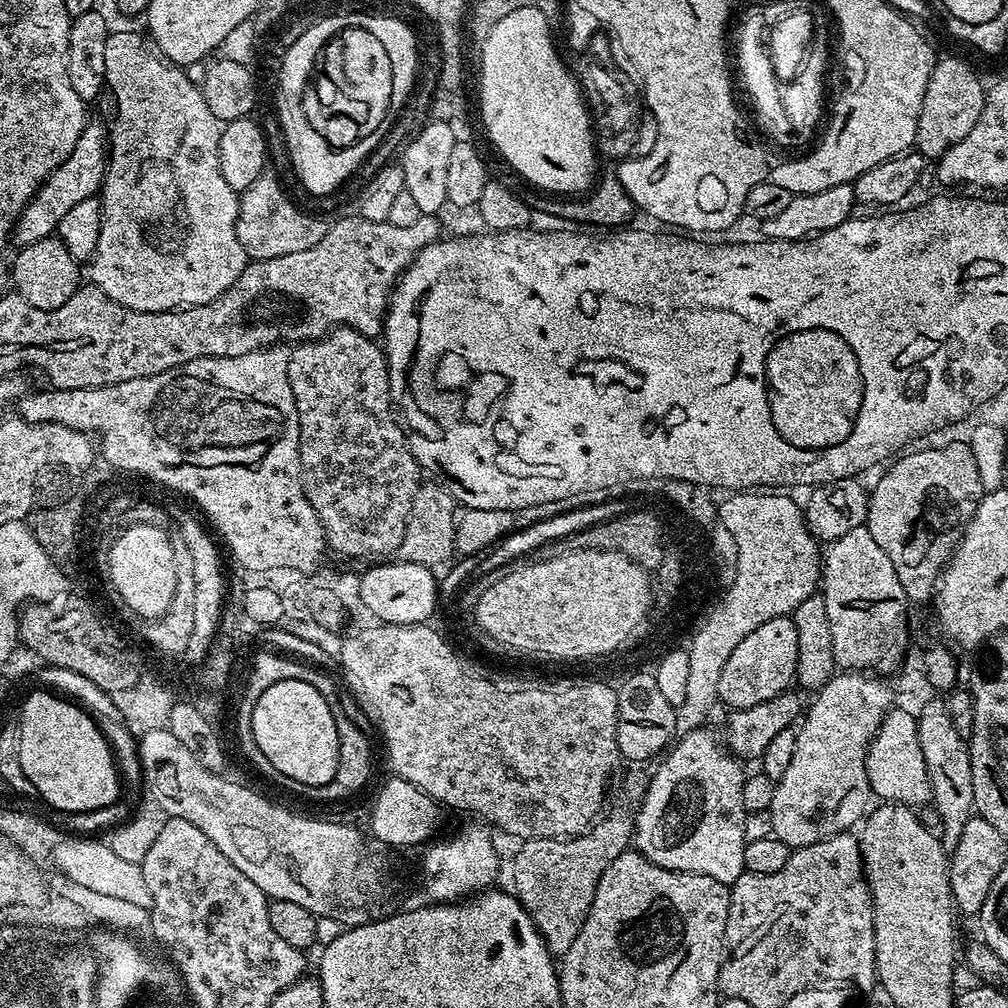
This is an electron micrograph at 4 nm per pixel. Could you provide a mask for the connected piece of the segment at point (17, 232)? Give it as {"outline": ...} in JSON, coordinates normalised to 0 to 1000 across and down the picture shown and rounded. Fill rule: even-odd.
{"outline":[[[91,121],[84,122],[83,128],[81,129],[81,133],[77,137],[77,141],[73,145],[73,149],[69,149],[69,157],[65,157],[65,161],[62,161],[62,165],[58,165],[54,168],[53,171],[49,173],[49,175],[44,178],[44,182],[40,184],[40,188],[35,190],[32,194],[32,199],[24,205],[23,209],[20,210],[19,217],[16,218],[16,224],[14,227],[14,238],[17,238],[17,243],[23,244],[26,242],[33,242],[34,240],[38,240],[42,236],[46,236],[47,234],[53,233],[59,227],[60,221],[62,220],[62,215],[65,213],[66,210],[72,206],[72,204],[77,204],[77,200],[85,200],[85,196],[89,196],[90,194],[95,194],[98,191],[100,183],[103,182],[103,168],[105,166],[105,148],[109,143],[109,135],[105,130],[104,124],[103,127],[99,123],[91,123]]]}

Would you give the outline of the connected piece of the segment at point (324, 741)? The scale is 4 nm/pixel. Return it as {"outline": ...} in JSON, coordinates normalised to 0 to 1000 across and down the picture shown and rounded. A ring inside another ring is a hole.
{"outline":[[[277,675],[264,684],[252,700],[250,720],[252,735],[262,747],[265,760],[279,766],[284,773],[294,778],[306,778],[307,783],[332,775],[335,764],[335,720],[331,720],[331,708],[327,700],[323,700],[323,692],[319,692],[319,688],[315,688],[308,677]]]}

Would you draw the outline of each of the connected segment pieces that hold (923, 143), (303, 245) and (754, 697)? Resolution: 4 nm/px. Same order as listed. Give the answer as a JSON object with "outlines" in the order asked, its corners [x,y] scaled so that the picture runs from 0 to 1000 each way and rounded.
{"outlines":[[[[936,56],[925,66],[923,81],[919,81],[919,93],[915,97],[915,109],[911,113],[908,150],[922,160],[932,160],[944,145],[954,141],[970,121],[974,113],[978,83],[968,76],[968,71],[956,60],[948,56]]],[[[263,169],[242,190],[237,191],[238,207],[234,217],[234,231],[236,240],[240,240],[240,248],[246,253],[247,259],[267,258],[268,256],[280,256],[280,252],[296,252],[296,248],[308,248],[308,244],[315,244],[323,232],[326,219],[316,218],[306,210],[301,210],[288,195],[282,191],[278,184],[279,176],[270,169]]],[[[785,610],[756,617],[756,621],[752,621],[748,629],[740,629],[740,633],[728,641],[728,649],[720,653],[720,661],[716,661],[716,673],[712,673],[713,697],[723,698],[723,703],[733,704],[752,700],[752,696],[760,696],[774,687],[783,686],[790,674],[791,657],[792,625],[788,625]]]]}

